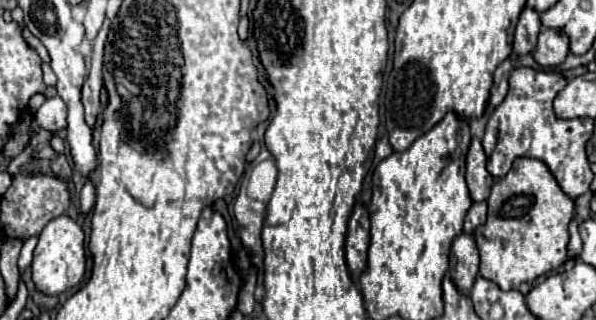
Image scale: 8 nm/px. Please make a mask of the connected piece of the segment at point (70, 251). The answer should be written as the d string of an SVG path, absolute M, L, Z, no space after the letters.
M59 215L51 219L39 235L37 247L33 251L31 263L33 283L41 293L59 295L71 287L75 287L85 275L85 249L83 249L83 229L77 221L67 215Z

